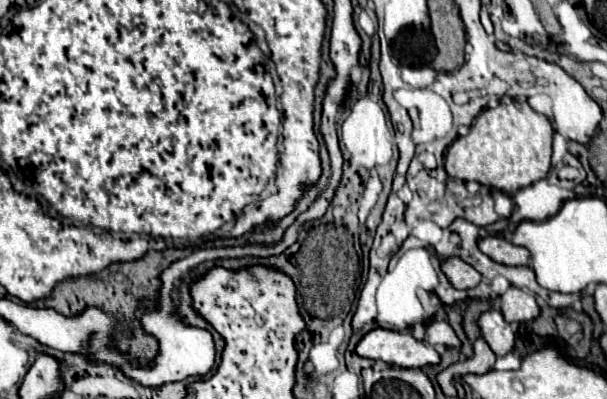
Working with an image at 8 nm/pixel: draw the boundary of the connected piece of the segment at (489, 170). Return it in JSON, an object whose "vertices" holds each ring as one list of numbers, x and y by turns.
{"vertices":[[526,99,502,101,496,109,484,109,470,127,470,133,458,137,446,151,446,173,462,181,476,181,506,193,514,193,544,179,552,157,552,123,536,113]]}

